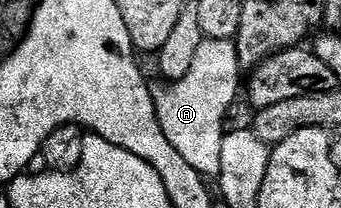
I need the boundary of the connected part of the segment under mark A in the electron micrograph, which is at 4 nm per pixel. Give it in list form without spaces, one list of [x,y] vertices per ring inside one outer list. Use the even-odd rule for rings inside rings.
[[[208,38],[197,48],[193,68],[189,68],[184,78],[163,84],[167,86],[154,91],[161,132],[169,136],[169,144],[204,176],[215,178],[221,173],[221,146],[227,133],[225,118],[241,92],[241,74],[243,67],[236,43],[232,39]]]

